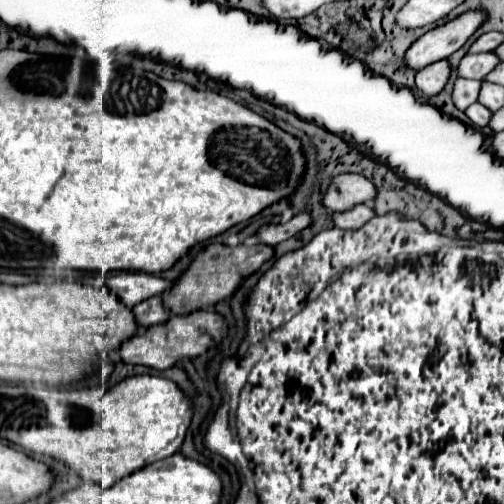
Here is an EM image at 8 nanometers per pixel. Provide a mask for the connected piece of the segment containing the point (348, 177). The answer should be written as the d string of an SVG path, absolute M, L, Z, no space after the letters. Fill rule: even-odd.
M344 173L332 179L322 197L322 205L328 211L344 211L358 203L370 203L374 195L376 187L366 177L356 173Z

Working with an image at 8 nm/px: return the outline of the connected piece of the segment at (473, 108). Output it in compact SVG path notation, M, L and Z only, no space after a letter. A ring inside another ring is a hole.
M472 103L464 113L466 113L466 117L472 121L474 127L484 127L484 125L488 125L490 115L492 115L492 113L490 113L486 107L482 107L480 103Z

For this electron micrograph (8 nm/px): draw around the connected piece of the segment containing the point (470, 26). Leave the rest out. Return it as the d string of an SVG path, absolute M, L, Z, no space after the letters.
M470 11L418 37L404 55L404 67L420 71L458 51L464 41L486 21L484 13Z

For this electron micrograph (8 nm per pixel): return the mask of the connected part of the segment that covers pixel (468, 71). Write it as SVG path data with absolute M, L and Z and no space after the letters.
M478 53L464 55L458 65L458 77L466 79L484 79L498 65L498 57L494 53Z

